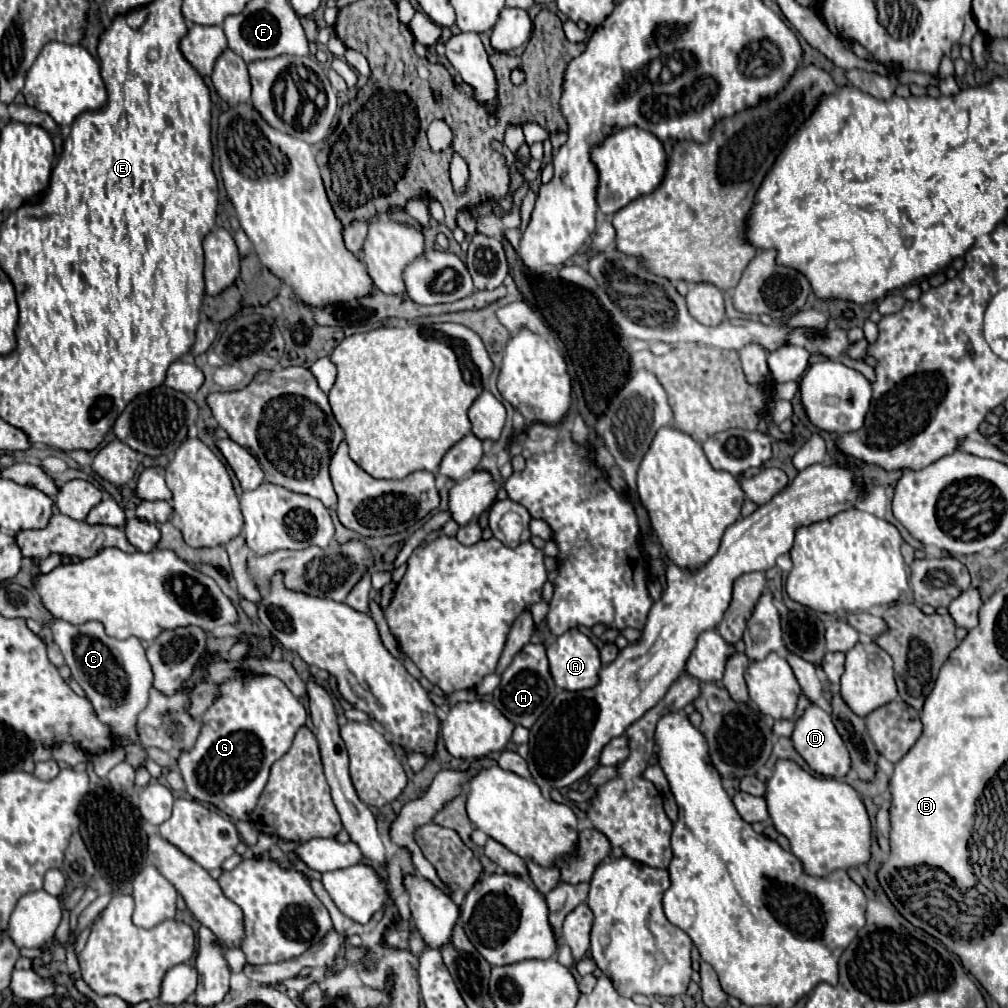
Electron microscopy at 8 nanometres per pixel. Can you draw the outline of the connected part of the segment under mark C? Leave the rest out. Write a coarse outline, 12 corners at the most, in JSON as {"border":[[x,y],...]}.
{"border":[[95,620],[53,638],[95,716],[137,742],[153,686],[141,640]]}

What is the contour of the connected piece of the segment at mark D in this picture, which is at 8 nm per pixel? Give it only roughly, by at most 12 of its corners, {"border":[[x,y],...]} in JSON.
{"border":[[809,704],[793,746],[823,776],[843,778],[849,752],[831,714]]}

